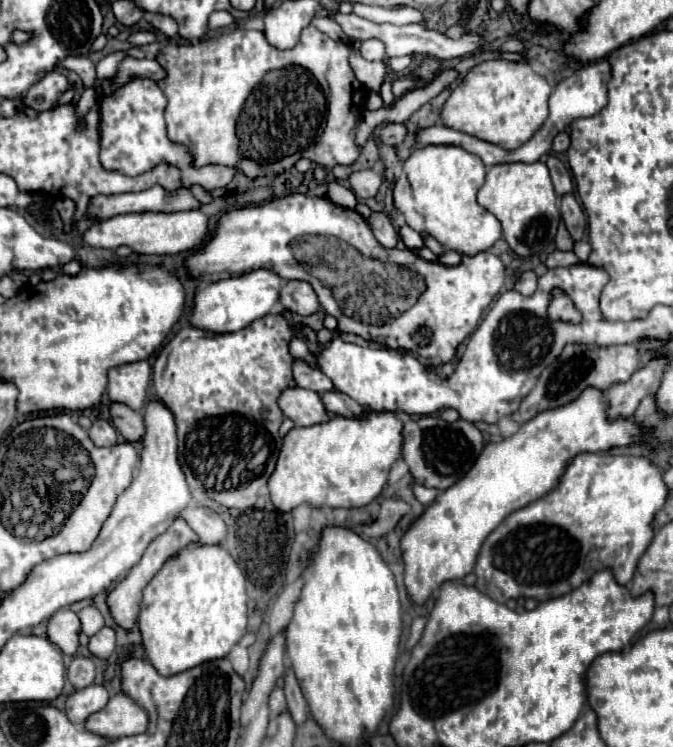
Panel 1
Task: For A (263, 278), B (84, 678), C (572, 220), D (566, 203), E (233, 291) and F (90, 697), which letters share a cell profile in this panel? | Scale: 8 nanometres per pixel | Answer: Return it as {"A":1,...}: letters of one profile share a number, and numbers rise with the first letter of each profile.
{"A":1,"B":2,"C":3,"D":3,"E":1,"F":4}

